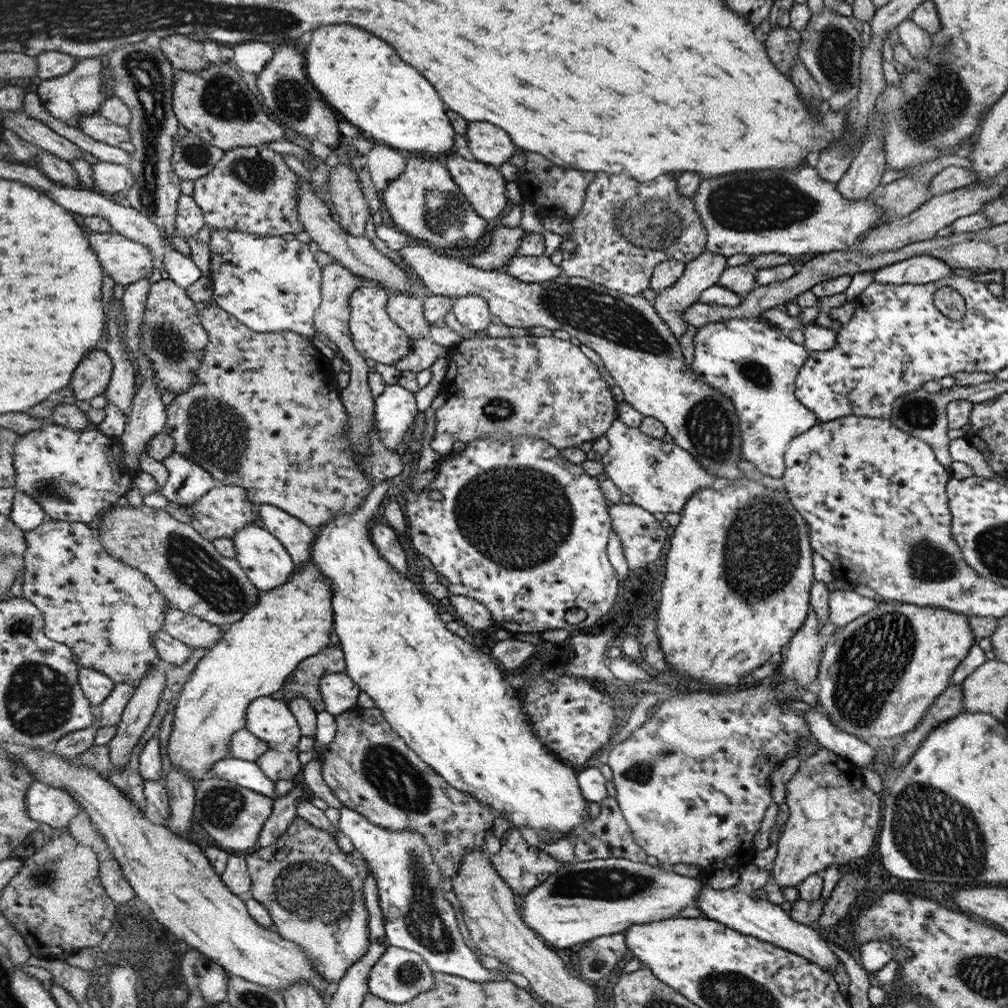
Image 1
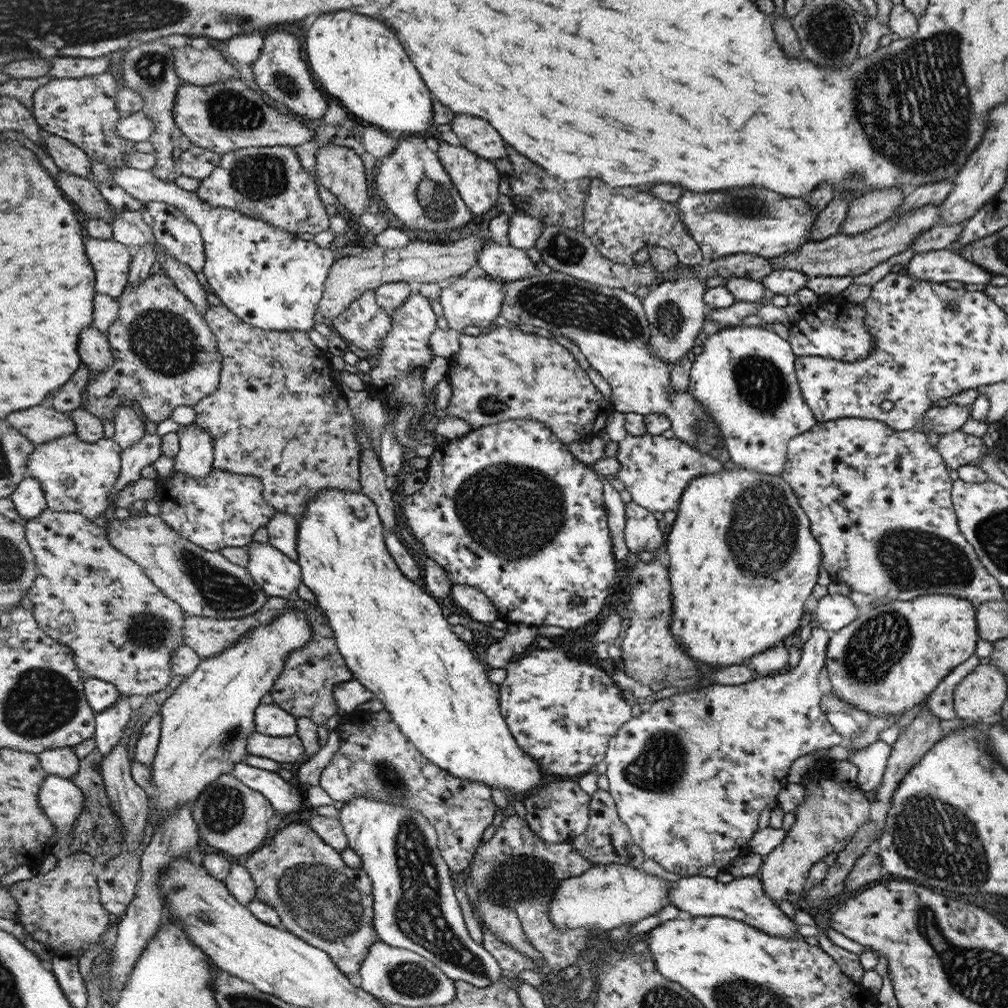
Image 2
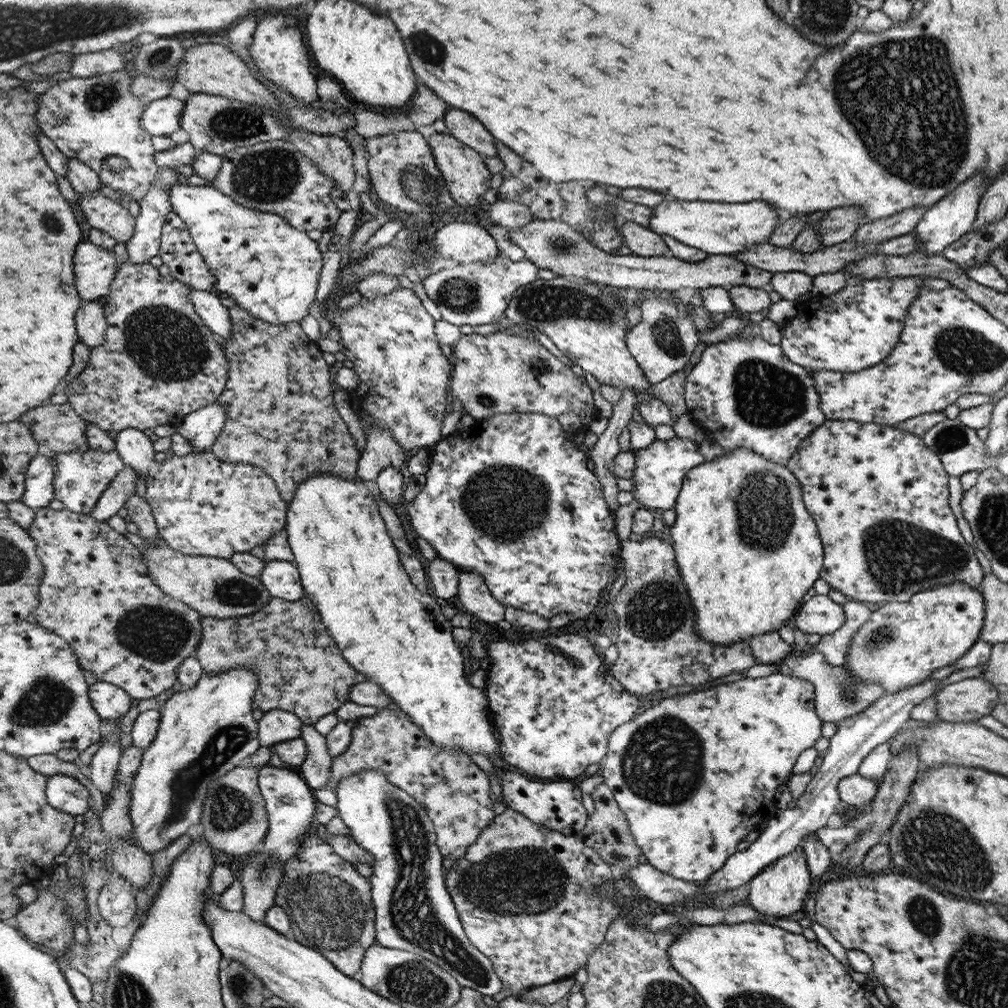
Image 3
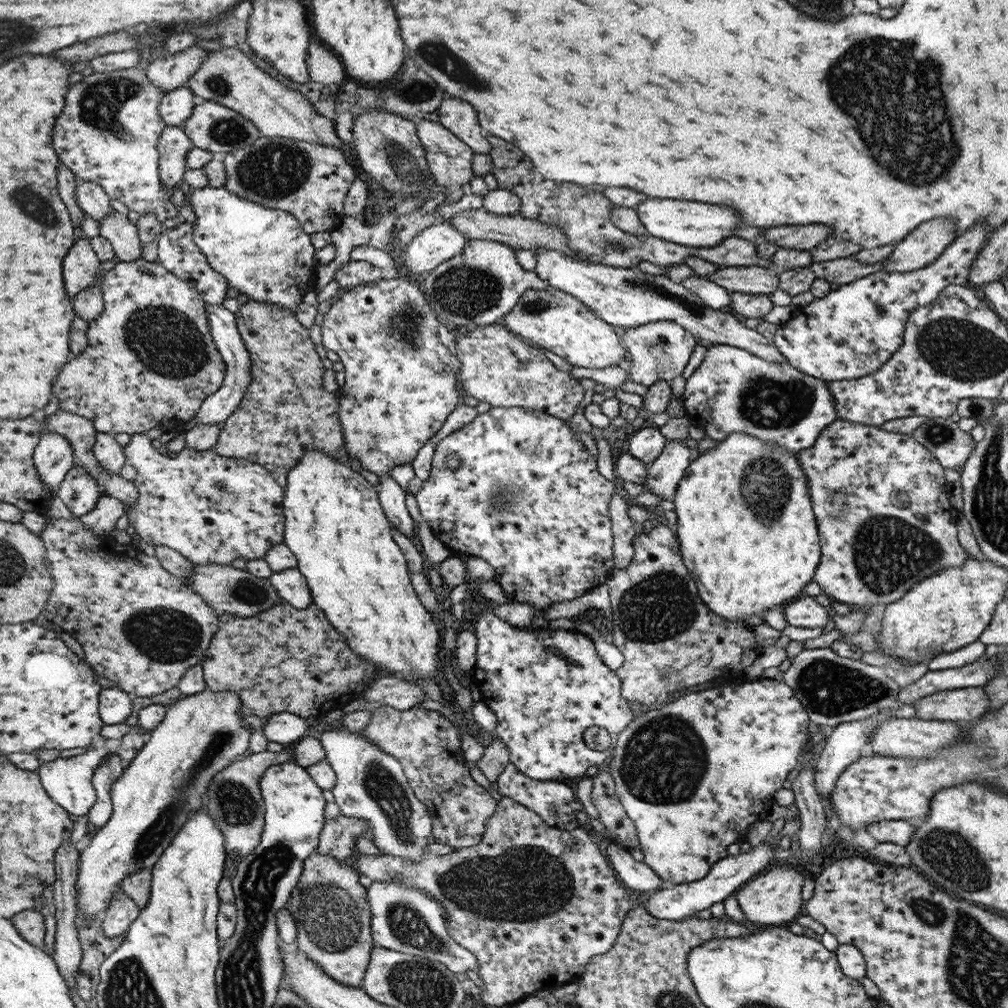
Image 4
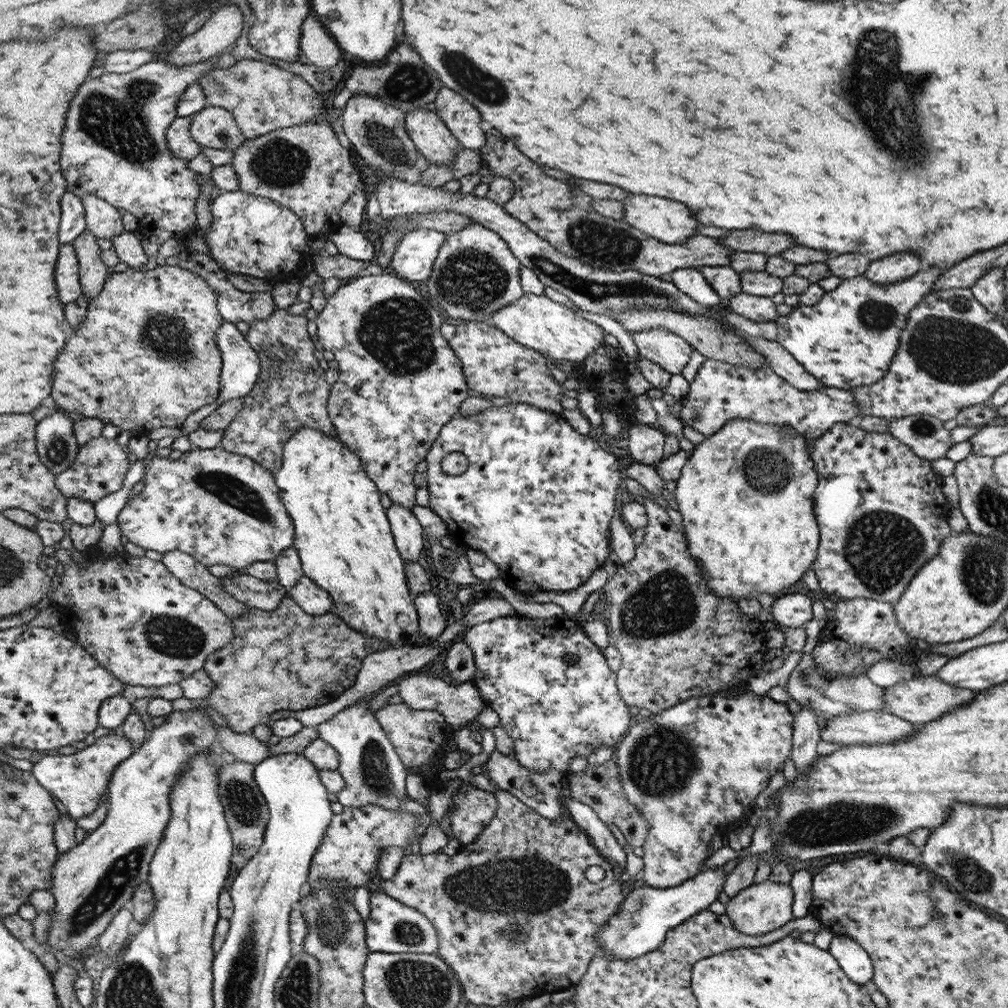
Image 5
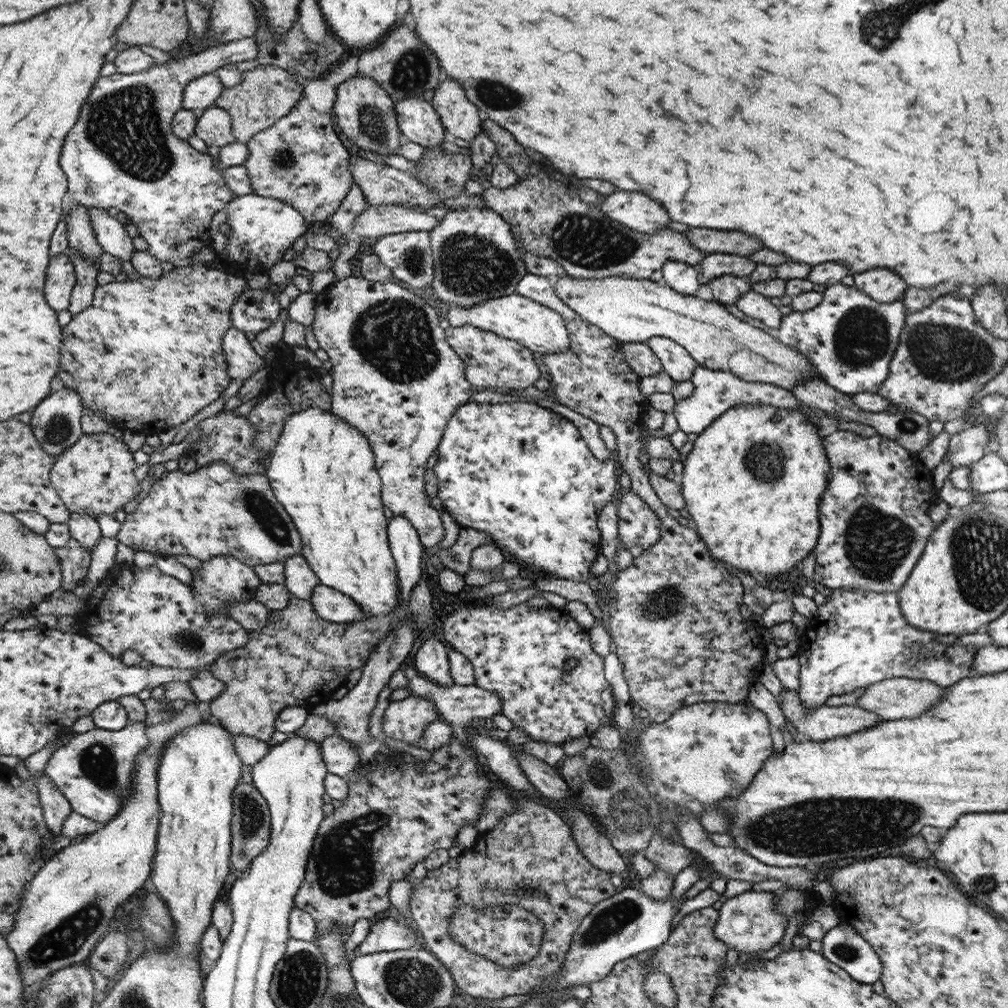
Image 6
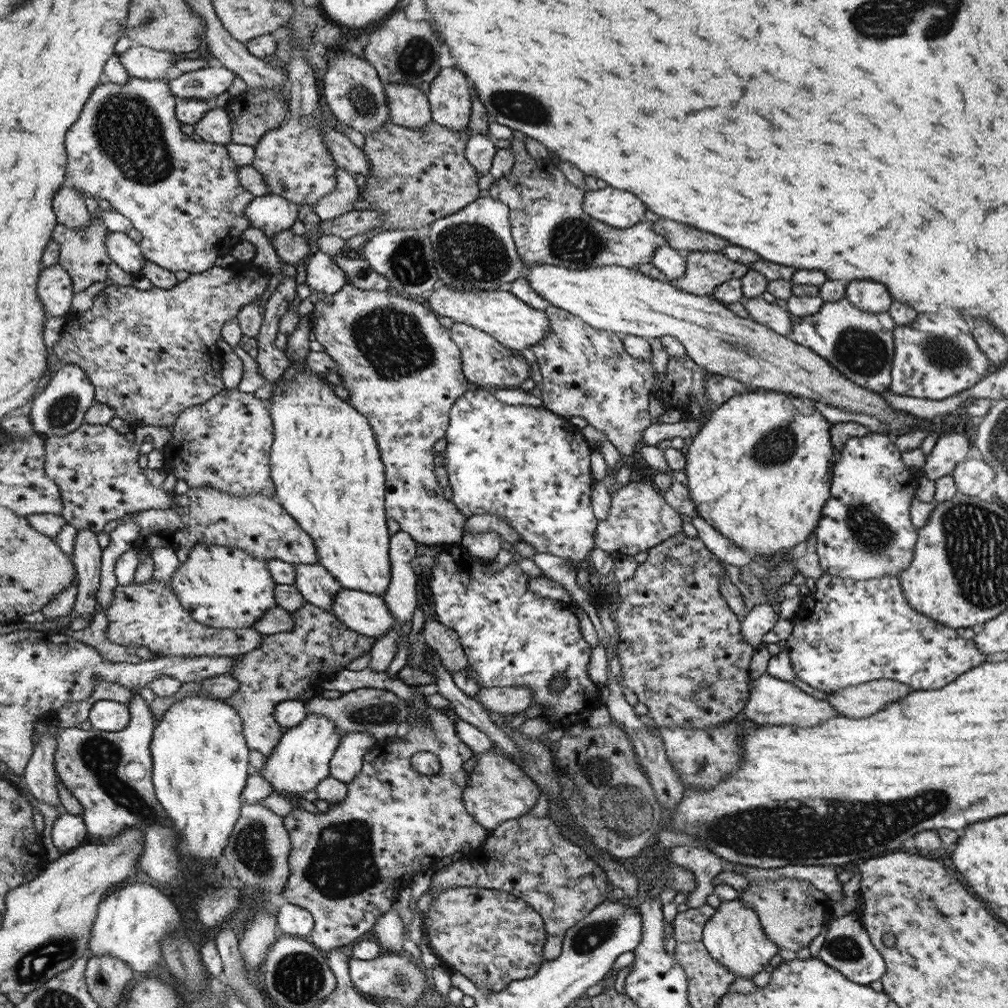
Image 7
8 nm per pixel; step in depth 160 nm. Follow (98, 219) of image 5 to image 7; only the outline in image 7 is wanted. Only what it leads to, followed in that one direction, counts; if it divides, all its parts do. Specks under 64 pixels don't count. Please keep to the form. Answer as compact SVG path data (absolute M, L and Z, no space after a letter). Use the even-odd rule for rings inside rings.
M117 231L109 232L106 243L114 264L133 276L142 276L141 270L146 258L139 243L130 239L126 233Z

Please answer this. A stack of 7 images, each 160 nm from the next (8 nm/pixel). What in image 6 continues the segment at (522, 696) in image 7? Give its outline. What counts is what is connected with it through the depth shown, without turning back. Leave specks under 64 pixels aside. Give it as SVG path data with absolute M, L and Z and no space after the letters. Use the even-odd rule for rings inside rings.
M412 664L403 665L403 671L408 679L408 684L405 688L409 690L409 694L412 696L422 696L426 700L432 701L440 712L441 718L449 726L453 727L453 734L460 737L465 744L468 744L468 727L472 720L476 720L476 718L492 718L504 711L504 701L501 700L497 693L489 689L480 688L475 684L462 686L456 683L445 687L430 679L426 679Z

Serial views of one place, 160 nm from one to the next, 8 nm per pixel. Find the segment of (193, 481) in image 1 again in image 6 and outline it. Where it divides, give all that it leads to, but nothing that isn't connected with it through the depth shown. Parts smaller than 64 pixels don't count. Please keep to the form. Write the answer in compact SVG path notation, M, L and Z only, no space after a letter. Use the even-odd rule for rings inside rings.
M233 326L225 334L225 356L230 364L227 374L234 380L245 381L254 373L266 366L260 356L254 351L250 341L246 339L245 332Z

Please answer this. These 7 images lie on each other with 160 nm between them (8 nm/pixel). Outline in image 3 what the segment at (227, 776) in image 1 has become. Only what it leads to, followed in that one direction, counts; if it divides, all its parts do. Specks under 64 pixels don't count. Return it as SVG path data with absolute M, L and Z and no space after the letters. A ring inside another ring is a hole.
M266 765L261 768L258 777L261 795L265 797L268 809L269 832L264 847L258 853L251 854L239 878L245 890L242 912L250 919L264 923L266 912L277 904L277 892L281 880L285 878L286 864L297 858L302 850L302 840L310 836L310 822L316 812L316 800L308 788L309 783L294 774L293 769Z

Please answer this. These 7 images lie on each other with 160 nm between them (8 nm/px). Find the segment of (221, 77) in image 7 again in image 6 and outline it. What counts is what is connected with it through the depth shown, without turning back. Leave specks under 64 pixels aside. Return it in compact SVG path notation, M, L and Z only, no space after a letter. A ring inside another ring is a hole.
M216 73L199 76L191 80L184 90L184 107L197 113L214 106L224 86Z

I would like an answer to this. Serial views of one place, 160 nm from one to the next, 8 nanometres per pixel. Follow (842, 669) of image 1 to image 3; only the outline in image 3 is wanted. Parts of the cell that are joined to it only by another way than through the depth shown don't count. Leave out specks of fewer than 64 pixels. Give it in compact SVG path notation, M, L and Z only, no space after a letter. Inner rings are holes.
M964 583L943 584L917 592L906 602L884 604L854 634L845 667L855 678L877 682L886 693L920 684L937 668L954 664L980 639L985 618L985 597Z

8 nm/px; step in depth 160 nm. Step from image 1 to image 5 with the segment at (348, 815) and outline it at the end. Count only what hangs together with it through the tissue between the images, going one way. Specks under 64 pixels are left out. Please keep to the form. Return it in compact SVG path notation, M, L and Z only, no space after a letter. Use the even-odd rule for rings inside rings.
M372 696L361 698L356 704L335 714L330 720L316 727L318 739L332 746L339 754L337 771L345 780L345 785L338 792L338 802L342 806L360 808L367 804L378 804L396 812L407 798L406 776L408 769L397 752L395 745L386 735L385 729L377 720L375 713L368 711ZM387 893L371 894L370 914L364 921L370 952L435 954L439 956L439 934L430 919L422 912L418 912L417 909L409 908L408 905L394 900Z

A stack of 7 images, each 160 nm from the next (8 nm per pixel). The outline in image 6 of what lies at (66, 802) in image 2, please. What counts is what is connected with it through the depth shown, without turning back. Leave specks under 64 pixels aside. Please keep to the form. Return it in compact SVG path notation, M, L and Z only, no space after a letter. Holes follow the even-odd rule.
M131 722L119 731L109 731L94 727L85 733L78 733L67 745L56 749L46 764L45 776L53 782L57 789L68 799L76 818L96 821L102 825L118 816L125 800L133 791L133 776L136 775L137 760L141 750L149 746L145 730L148 726L143 722Z

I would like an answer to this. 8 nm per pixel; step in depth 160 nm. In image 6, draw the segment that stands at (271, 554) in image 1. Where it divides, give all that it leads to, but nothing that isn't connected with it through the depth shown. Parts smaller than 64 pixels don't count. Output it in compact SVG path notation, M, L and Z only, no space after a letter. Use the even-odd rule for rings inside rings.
M318 583L312 589L309 600L323 618L335 623L349 623L367 619L367 612L357 605L357 601L352 596L346 596L345 593L329 585L324 586Z

